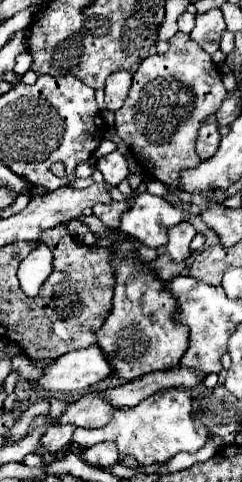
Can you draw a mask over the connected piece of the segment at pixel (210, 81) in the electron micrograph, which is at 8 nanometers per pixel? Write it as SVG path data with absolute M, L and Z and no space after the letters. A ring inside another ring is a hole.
M176 33L164 55L146 57L132 79L132 89L116 113L116 133L130 147L140 167L170 189L180 189L180 173L194 169L200 157L194 151L204 119L220 109L226 87L212 57L186 33Z

